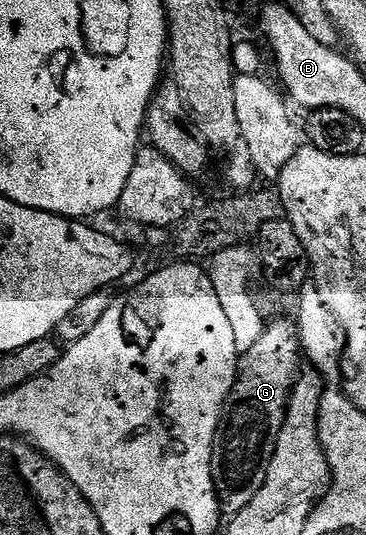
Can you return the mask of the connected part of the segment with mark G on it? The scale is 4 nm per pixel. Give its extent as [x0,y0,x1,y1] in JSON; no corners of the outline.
[212,317,302,516]

